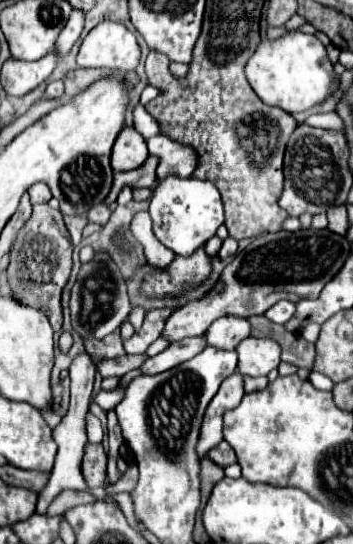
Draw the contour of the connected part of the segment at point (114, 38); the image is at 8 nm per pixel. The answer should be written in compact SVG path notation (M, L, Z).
M103 21L83 39L77 65L103 67L119 73L135 71L141 59L141 49L135 35L121 23Z

